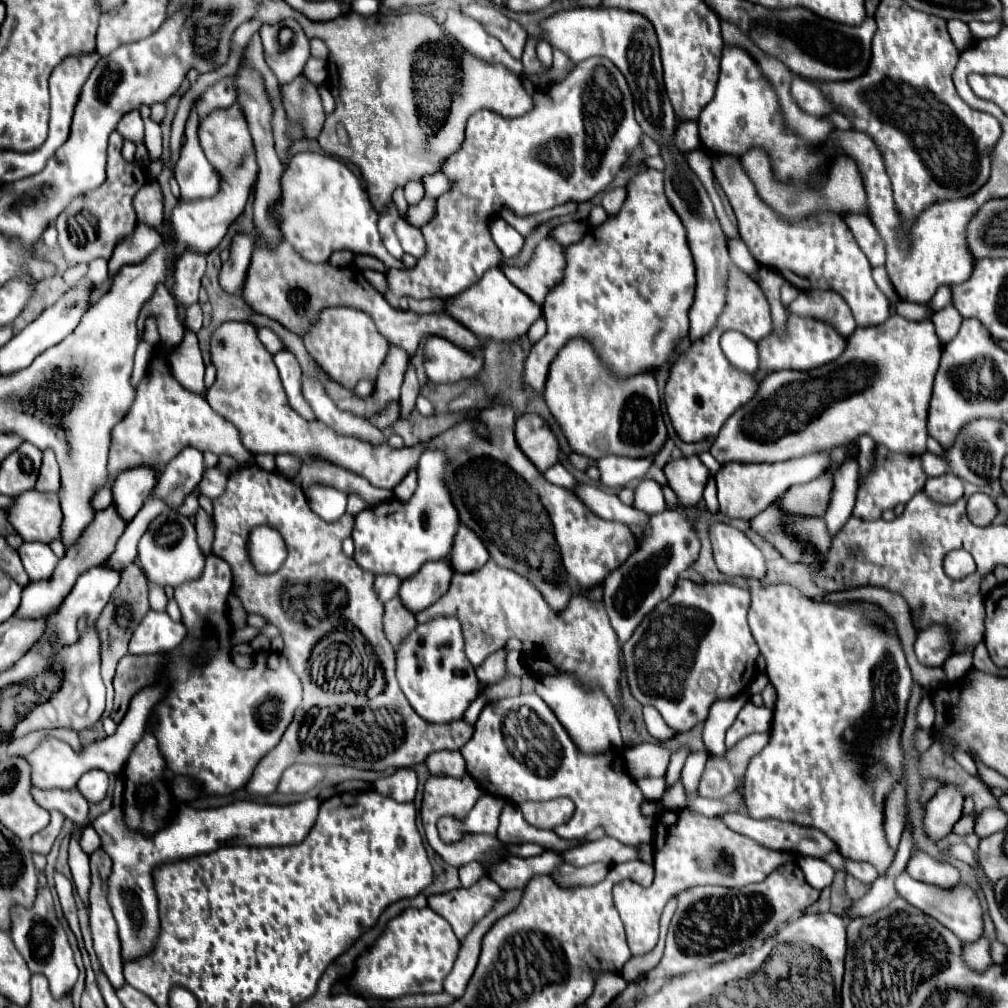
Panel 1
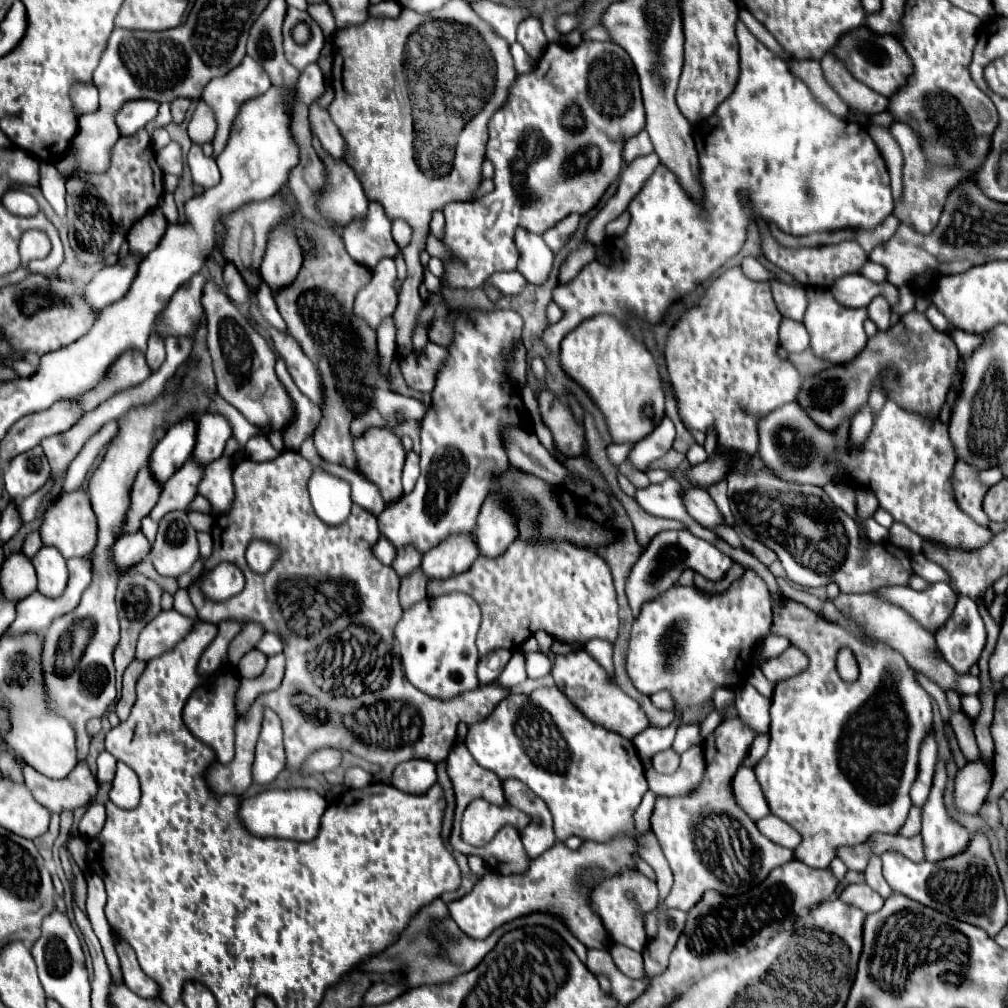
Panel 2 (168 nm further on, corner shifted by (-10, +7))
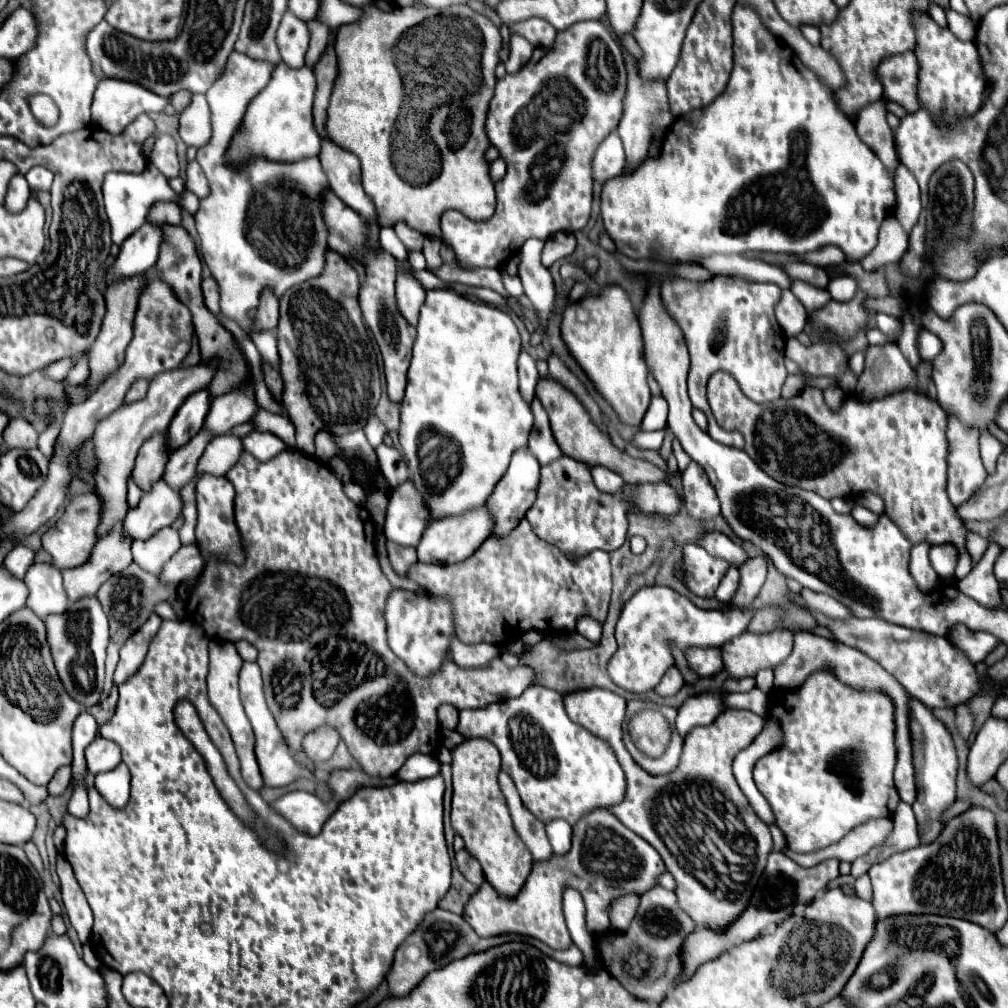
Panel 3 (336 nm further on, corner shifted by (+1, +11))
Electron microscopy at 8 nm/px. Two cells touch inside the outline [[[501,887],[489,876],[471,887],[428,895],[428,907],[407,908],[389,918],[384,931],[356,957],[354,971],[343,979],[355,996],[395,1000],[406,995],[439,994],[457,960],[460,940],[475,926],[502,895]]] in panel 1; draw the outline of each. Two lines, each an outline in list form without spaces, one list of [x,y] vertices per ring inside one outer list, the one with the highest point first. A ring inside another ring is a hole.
[[[489,876],[478,879],[471,887],[428,895],[428,906],[449,922],[457,939],[464,940],[502,895],[501,887]]]
[[[430,907],[407,908],[389,918],[384,931],[372,945],[356,957],[354,971],[343,979],[355,996],[366,999],[395,1000],[406,995],[439,994],[457,960],[460,939],[457,939],[441,915]]]

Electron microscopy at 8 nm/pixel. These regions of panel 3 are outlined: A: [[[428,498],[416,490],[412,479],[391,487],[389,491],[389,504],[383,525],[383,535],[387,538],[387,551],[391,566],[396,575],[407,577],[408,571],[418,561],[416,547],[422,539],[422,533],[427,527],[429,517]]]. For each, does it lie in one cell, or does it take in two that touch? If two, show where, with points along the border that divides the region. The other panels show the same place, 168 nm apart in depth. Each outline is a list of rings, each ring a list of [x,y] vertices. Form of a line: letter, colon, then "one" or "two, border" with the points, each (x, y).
A: two, border (387, 541), (398, 545), (414, 547)

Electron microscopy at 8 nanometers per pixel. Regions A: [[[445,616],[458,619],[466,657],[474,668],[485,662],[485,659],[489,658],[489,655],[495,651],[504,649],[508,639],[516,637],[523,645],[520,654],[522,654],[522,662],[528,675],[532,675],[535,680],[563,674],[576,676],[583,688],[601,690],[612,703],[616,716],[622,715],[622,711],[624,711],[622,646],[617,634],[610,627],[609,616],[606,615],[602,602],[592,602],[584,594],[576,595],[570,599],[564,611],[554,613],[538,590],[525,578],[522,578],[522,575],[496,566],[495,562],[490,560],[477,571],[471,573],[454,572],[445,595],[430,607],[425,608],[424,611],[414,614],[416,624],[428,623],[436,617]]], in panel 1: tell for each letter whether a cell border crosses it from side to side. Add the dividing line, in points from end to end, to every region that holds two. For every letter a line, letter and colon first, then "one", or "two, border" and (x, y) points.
A: one

